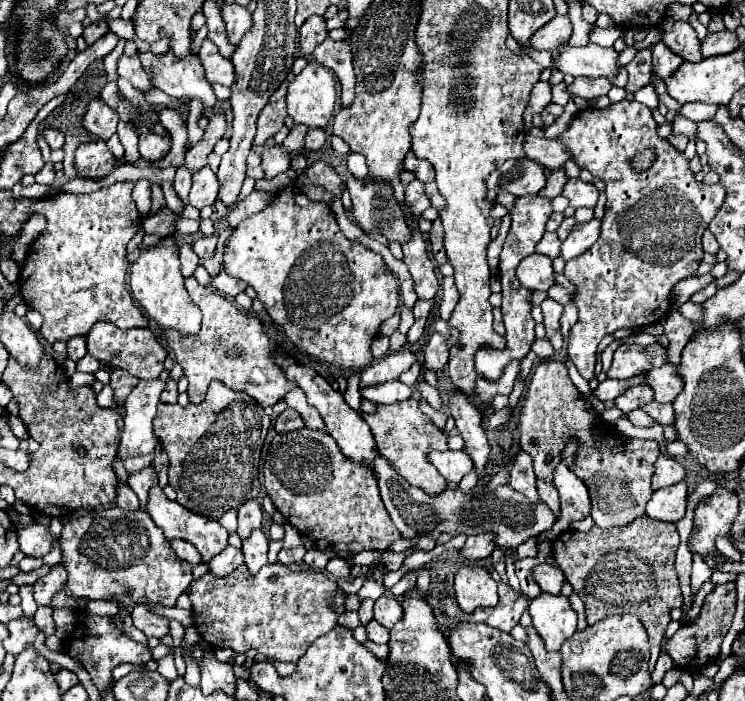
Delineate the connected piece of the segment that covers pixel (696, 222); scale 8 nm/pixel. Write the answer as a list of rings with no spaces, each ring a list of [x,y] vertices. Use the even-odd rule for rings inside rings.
[[[624,98],[622,102],[610,104],[608,108],[580,110],[572,118],[570,126],[560,136],[556,136],[556,140],[562,142],[562,146],[570,152],[570,158],[580,168],[590,170],[596,178],[606,182],[608,200],[606,214],[600,226],[600,238],[588,252],[574,260],[568,260],[564,268],[564,276],[576,286],[572,302],[578,308],[578,322],[570,330],[568,356],[582,374],[582,378],[592,380],[596,364],[596,346],[602,340],[602,336],[612,334],[618,328],[642,328],[666,316],[674,284],[682,278],[692,276],[702,260],[702,232],[708,228],[710,220],[722,206],[726,190],[720,184],[708,186],[704,182],[698,182],[690,172],[684,154],[676,150],[668,140],[656,134],[656,120],[650,108],[636,100]],[[644,150],[654,152],[652,166],[644,172],[634,172],[632,160]]]

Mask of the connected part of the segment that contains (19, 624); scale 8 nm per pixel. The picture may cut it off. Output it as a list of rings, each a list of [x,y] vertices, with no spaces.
[[[24,616],[18,620],[12,620],[12,622],[8,622],[8,630],[10,630],[10,636],[8,636],[8,640],[4,640],[4,648],[8,654],[18,656],[22,650],[26,650],[32,644],[36,648],[36,652],[42,654],[50,662],[52,652],[46,648],[44,634],[36,628],[36,624],[32,620],[28,620]]]

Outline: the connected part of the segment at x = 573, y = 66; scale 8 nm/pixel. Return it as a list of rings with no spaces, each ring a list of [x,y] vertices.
[[[586,44],[580,48],[566,46],[558,58],[558,70],[572,76],[604,76],[614,82],[620,72],[618,56],[620,54],[614,48],[604,48],[598,44]]]

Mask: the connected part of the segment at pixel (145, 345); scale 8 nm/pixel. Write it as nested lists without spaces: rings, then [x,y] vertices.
[[[98,322],[86,338],[88,344],[88,354],[92,354],[96,360],[102,360],[108,366],[118,366],[122,370],[128,370],[132,376],[150,380],[158,378],[162,368],[164,368],[164,358],[166,350],[158,344],[156,336],[148,328],[132,328],[132,330],[120,330],[114,324]]]

